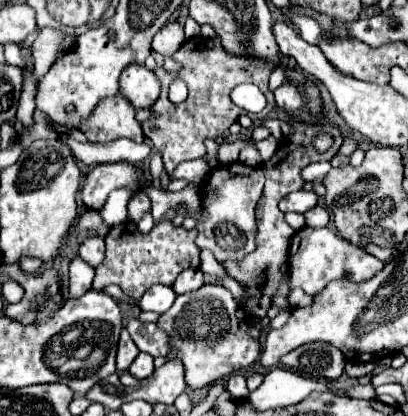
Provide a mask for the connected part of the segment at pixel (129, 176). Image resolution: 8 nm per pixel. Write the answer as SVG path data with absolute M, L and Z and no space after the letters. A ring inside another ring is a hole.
M106 163L96 165L86 177L82 187L82 201L90 209L98 209L104 205L108 193L118 187L140 189L138 167L130 163Z

